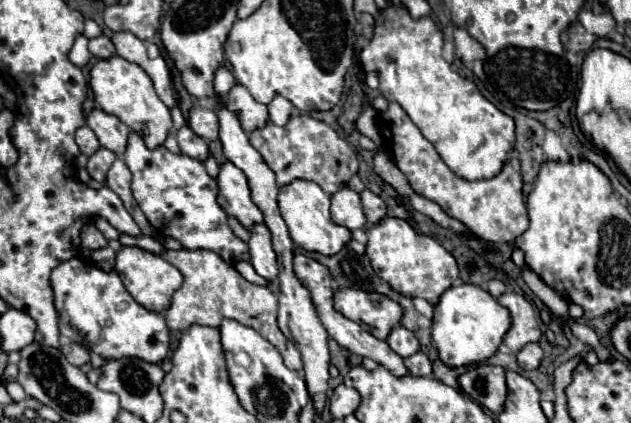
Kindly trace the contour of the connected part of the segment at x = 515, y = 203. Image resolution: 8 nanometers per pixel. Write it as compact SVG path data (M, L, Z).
M390 103L388 111L384 113L382 135L396 153L398 169L408 177L412 189L438 203L450 217L462 221L474 235L478 235L478 239L494 245L512 243L528 229L528 213L522 197L522 175L514 171L510 163L506 163L494 179L464 181L456 177L398 103Z

